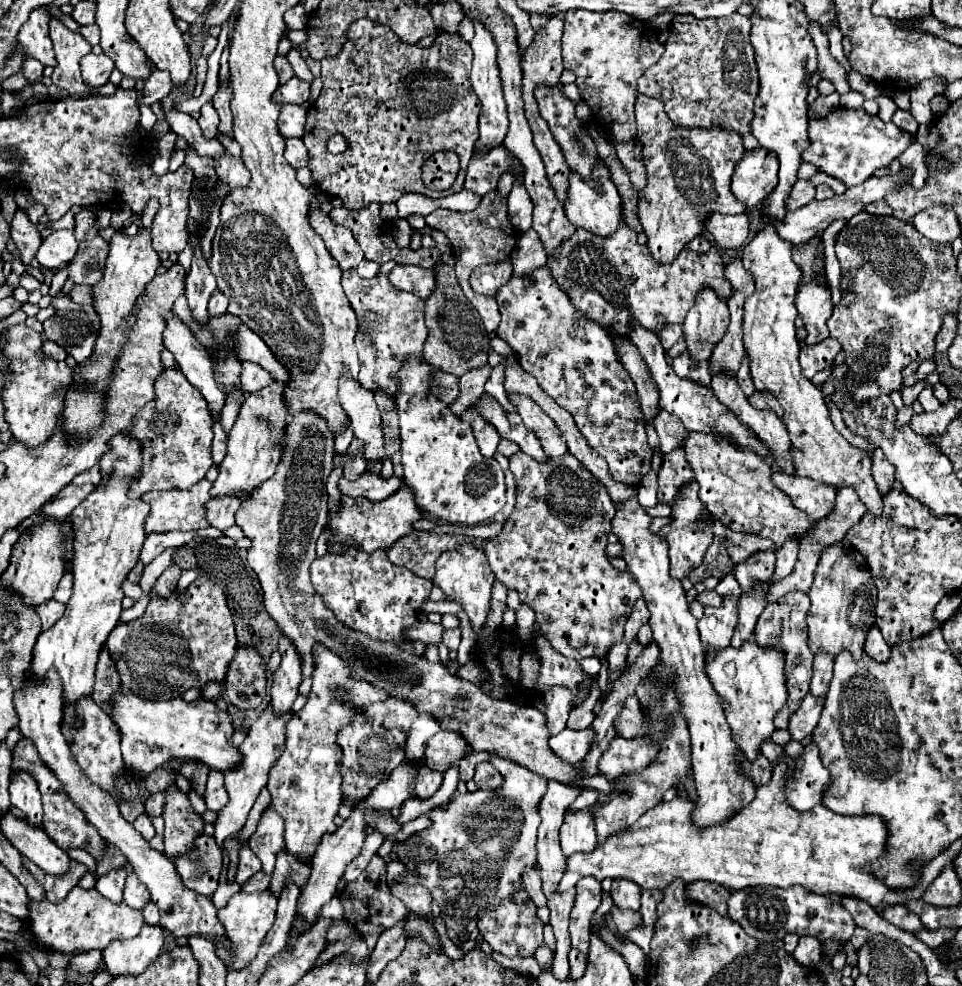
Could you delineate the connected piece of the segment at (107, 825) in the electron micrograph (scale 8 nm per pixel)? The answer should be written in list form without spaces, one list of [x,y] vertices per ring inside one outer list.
[[[50,670],[48,678],[42,684],[36,684],[36,680],[30,680],[24,690],[18,690],[18,694],[14,698],[14,706],[20,716],[18,728],[20,728],[22,736],[28,738],[36,746],[40,760],[46,762],[46,766],[54,772],[54,776],[66,790],[68,798],[86,814],[86,818],[92,822],[92,826],[96,826],[98,834],[102,834],[102,838],[106,838],[106,842],[120,848],[120,852],[132,864],[140,882],[146,884],[152,902],[160,910],[160,926],[170,930],[174,936],[194,936],[196,934],[196,936],[204,936],[208,940],[212,940],[212,938],[220,940],[222,924],[216,918],[216,906],[212,904],[212,900],[208,896],[194,894],[192,890],[182,886],[182,880],[178,878],[172,860],[166,858],[162,852],[152,850],[148,846],[148,842],[134,830],[134,826],[128,824],[120,816],[120,810],[118,810],[118,804],[114,802],[114,798],[110,798],[110,794],[106,794],[106,790],[102,790],[100,786],[94,786],[94,782],[90,782],[90,778],[86,778],[86,774],[82,774],[76,758],[72,756],[72,752],[68,748],[66,738],[60,732],[62,684],[60,684],[58,674],[54,670]]]

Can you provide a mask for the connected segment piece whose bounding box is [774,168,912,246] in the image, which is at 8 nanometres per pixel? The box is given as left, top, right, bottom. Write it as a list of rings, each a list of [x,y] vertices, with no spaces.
[[[904,168],[902,172],[898,172],[898,174],[894,174],[894,176],[892,176],[892,174],[882,176],[882,178],[870,176],[870,178],[868,178],[866,182],[862,182],[860,186],[848,188],[842,196],[834,196],[834,198],[828,198],[828,200],[822,200],[822,202],[814,200],[814,202],[810,202],[810,204],[806,204],[806,206],[802,206],[802,208],[798,208],[796,212],[786,212],[786,218],[784,218],[782,222],[774,222],[774,226],[776,226],[778,236],[780,236],[782,240],[792,242],[792,244],[796,244],[796,246],[798,246],[798,244],[804,244],[804,242],[808,242],[814,234],[824,232],[834,220],[838,220],[838,218],[852,218],[854,214],[862,212],[870,202],[882,200],[882,198],[886,196],[886,192],[898,188],[898,186],[904,184],[904,182],[910,182],[910,178],[912,178],[912,170],[908,170],[908,168]]]

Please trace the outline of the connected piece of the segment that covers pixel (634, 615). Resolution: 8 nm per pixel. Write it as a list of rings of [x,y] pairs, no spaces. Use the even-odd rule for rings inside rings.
[[[638,600],[630,612],[630,618],[626,620],[626,630],[624,630],[624,640],[626,644],[630,644],[634,638],[636,638],[636,632],[642,624],[646,624],[650,618],[648,610],[646,610],[646,604],[642,600]]]

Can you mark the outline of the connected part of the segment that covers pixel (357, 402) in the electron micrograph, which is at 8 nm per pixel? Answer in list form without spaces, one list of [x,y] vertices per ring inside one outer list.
[[[344,374],[338,386],[338,398],[352,422],[354,436],[362,440],[366,446],[364,450],[366,462],[372,464],[382,460],[386,454],[384,454],[382,422],[380,422],[376,400],[374,400],[374,392],[362,388],[356,380]]]

